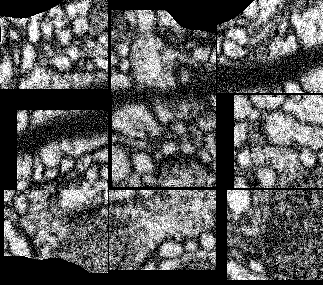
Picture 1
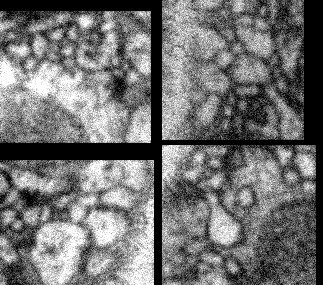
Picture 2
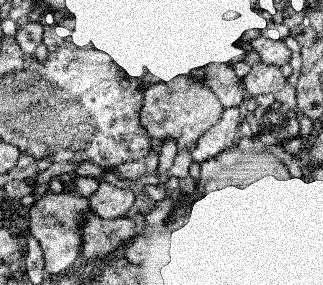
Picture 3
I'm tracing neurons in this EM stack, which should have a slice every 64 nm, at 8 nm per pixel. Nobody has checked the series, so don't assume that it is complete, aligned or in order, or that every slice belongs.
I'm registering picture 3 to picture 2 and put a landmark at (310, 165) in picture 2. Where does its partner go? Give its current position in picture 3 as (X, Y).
(317, 171)

